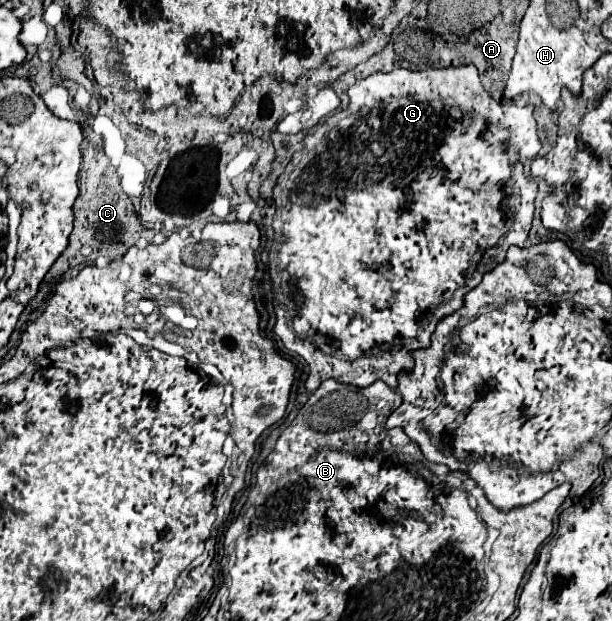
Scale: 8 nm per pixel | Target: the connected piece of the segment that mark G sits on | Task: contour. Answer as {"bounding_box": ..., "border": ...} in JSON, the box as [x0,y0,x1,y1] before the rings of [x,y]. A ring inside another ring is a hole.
{"bounding_box":[270,65,542,393],"border":[[[474,65],[446,67],[446,69],[424,69],[424,71],[408,71],[408,69],[398,67],[390,73],[380,73],[380,75],[376,73],[376,75],[370,75],[366,79],[350,85],[348,87],[348,97],[350,97],[350,103],[348,103],[346,109],[328,115],[324,119],[324,123],[320,123],[316,127],[314,133],[304,137],[304,149],[292,155],[292,159],[286,167],[286,173],[282,173],[278,177],[278,181],[274,185],[274,193],[272,193],[272,201],[276,205],[276,219],[282,225],[282,235],[280,235],[280,243],[274,243],[274,247],[270,249],[270,259],[274,257],[274,263],[278,263],[278,269],[282,273],[286,273],[284,283],[288,283],[294,289],[294,293],[298,293],[302,297],[302,301],[296,309],[296,315],[292,317],[292,327],[288,325],[282,307],[276,305],[276,309],[274,309],[276,311],[276,325],[274,325],[272,333],[284,343],[284,347],[290,353],[300,355],[308,363],[308,369],[310,369],[308,379],[306,379],[306,391],[308,393],[314,393],[314,389],[324,379],[330,379],[330,377],[338,379],[338,383],[350,383],[350,385],[358,385],[358,387],[368,387],[374,381],[382,379],[392,389],[396,389],[398,375],[402,371],[410,371],[410,367],[414,365],[408,351],[430,347],[430,335],[434,333],[438,321],[444,319],[446,315],[454,313],[456,309],[460,309],[464,305],[464,295],[478,285],[478,283],[466,283],[474,275],[474,271],[478,275],[482,275],[482,273],[486,273],[484,263],[494,263],[496,259],[502,259],[502,257],[498,257],[498,255],[502,255],[502,253],[498,253],[498,247],[506,249],[508,245],[524,243],[524,239],[528,237],[530,225],[532,225],[534,197],[538,193],[538,185],[524,177],[524,161],[538,155],[538,151],[542,147],[540,139],[538,139],[538,133],[536,133],[536,121],[532,117],[534,105],[518,107],[510,101],[492,99],[490,93],[482,87],[480,77],[478,77],[478,69]],[[434,311],[438,313],[436,319],[430,319],[430,323],[426,323],[426,327],[422,327],[422,335],[416,337],[416,331],[422,325],[422,319],[426,319]],[[304,333],[306,333],[306,337],[324,335],[326,341],[310,339],[316,345],[314,347],[312,343],[300,341],[300,339],[304,339]],[[374,345],[386,345],[386,347],[398,347],[398,349],[390,349],[384,355],[356,359],[360,353],[372,349]]]}

